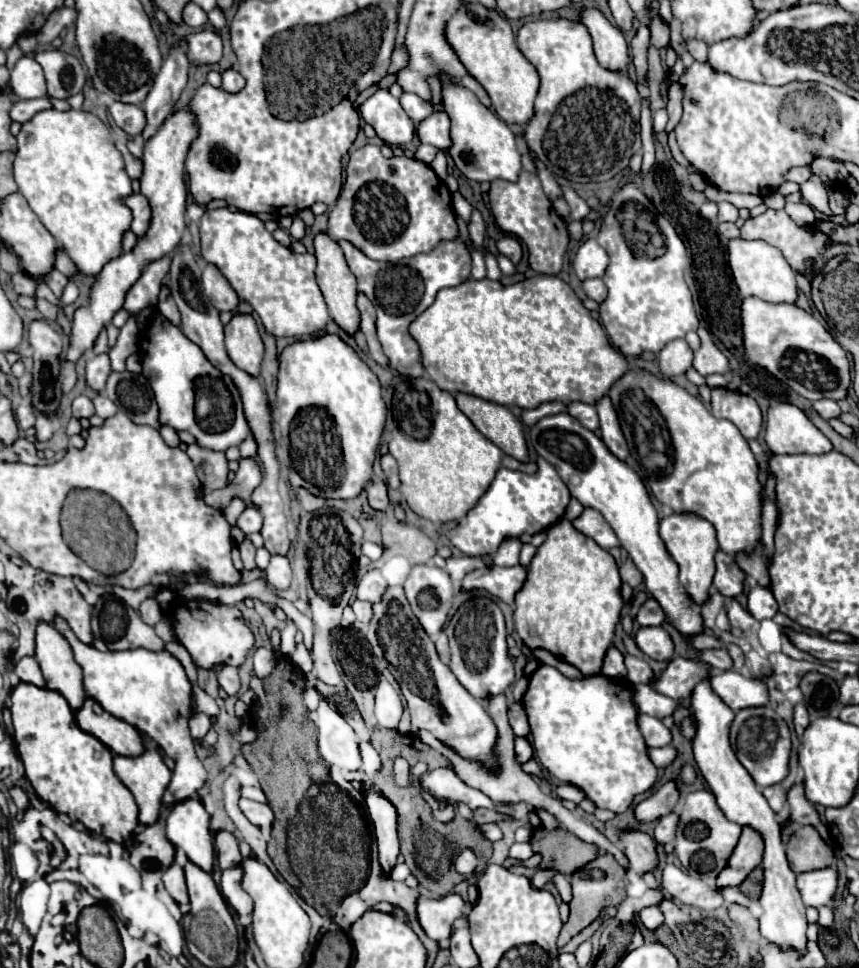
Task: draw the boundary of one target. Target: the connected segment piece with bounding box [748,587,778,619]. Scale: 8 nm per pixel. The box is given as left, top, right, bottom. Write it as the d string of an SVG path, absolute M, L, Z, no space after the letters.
M754 587L748 595L748 605L768 605L770 607L770 619L778 613L778 603L770 589L766 587Z

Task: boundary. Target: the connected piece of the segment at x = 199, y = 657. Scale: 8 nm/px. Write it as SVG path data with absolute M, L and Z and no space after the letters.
M176 597L166 609L166 615L174 627L178 641L190 651L194 663L204 669L212 669L224 663L238 667L244 663L246 653L254 647L254 635L246 627L242 613L236 607L214 605L206 601L186 601L182 597Z

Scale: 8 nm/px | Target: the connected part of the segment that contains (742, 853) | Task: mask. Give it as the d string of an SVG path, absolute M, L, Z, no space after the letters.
M744 827L740 841L734 847L726 867L716 877L716 889L738 887L746 879L746 875L760 865L760 861L762 861L762 837L754 829Z

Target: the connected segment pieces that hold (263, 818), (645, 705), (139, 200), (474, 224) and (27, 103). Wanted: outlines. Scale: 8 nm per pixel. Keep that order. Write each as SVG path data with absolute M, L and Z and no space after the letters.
M240 799L240 809L256 827L262 827L262 831L266 831L266 833L270 831L274 813L266 803L258 803L252 799Z
M632 685L634 687L634 695L632 701L638 709L638 713L646 713L652 717L666 717L672 715L676 709L676 701L658 693L654 687L650 685Z
M132 193L132 195L124 197L122 203L132 211L130 229L132 229L138 237L144 235L144 231L146 231L146 227L148 227L148 221L150 221L150 205L148 205L148 199L146 199L142 193Z
M474 209L474 213L472 213L472 219L470 219L470 223L468 223L468 231L470 231L470 237L472 237L472 241L476 243L476 247L482 247L486 227L484 227L482 213L480 213L478 209Z
M40 97L40 99L20 99L12 105L10 109L10 119L18 121L18 123L26 123L28 119L32 119L38 111L52 107L48 99Z

